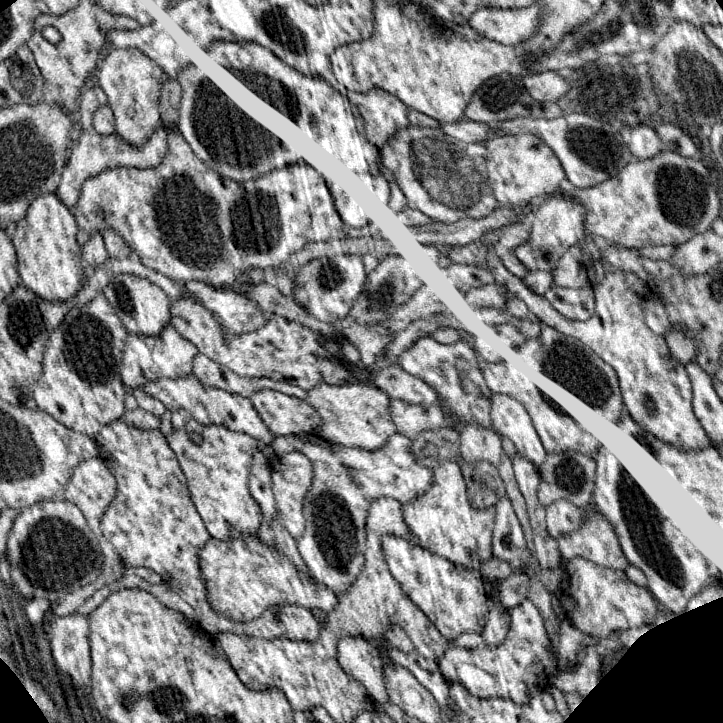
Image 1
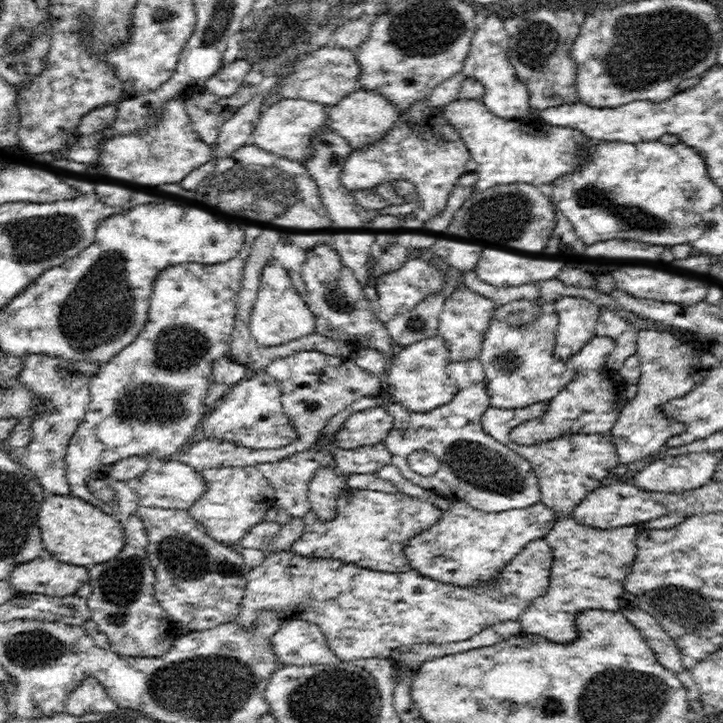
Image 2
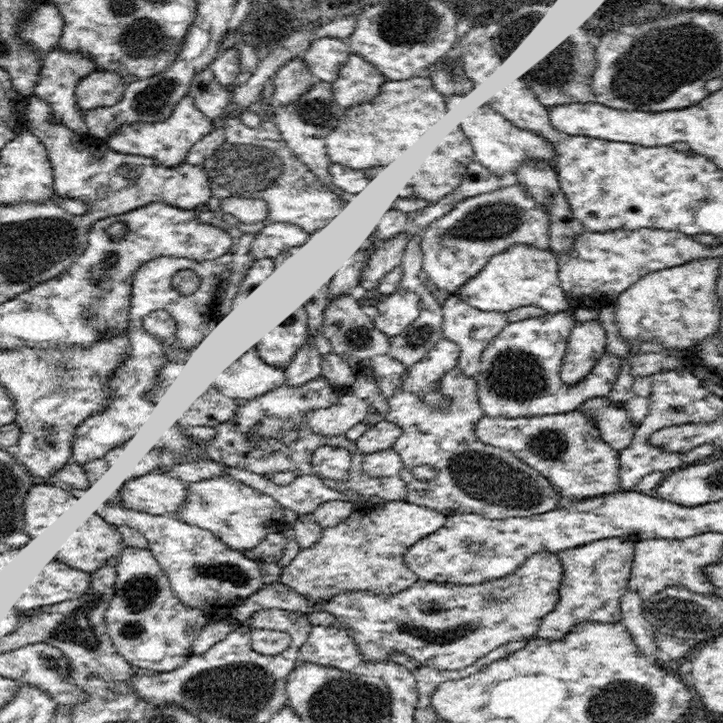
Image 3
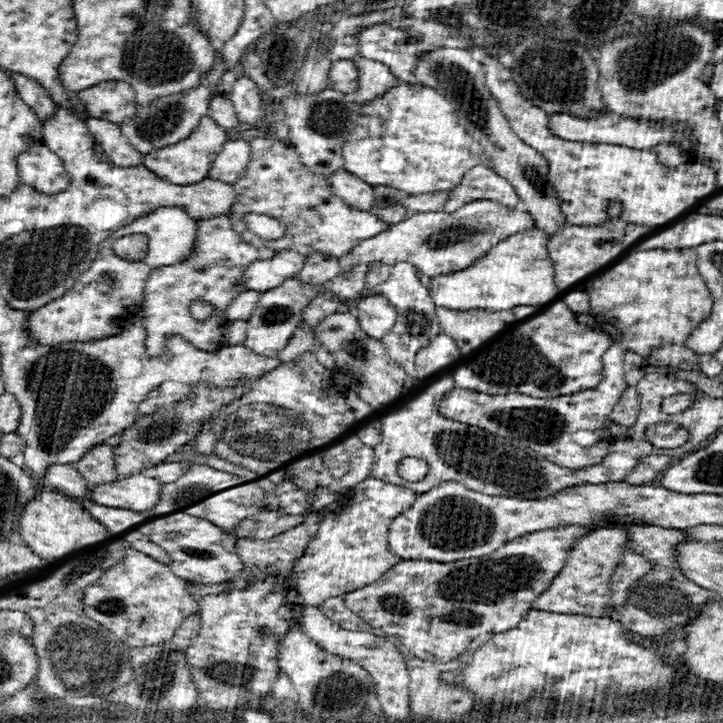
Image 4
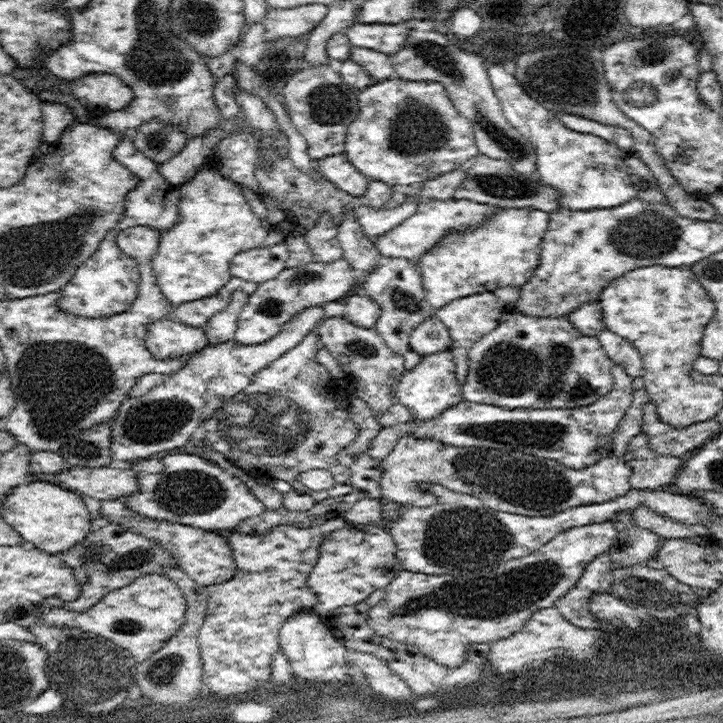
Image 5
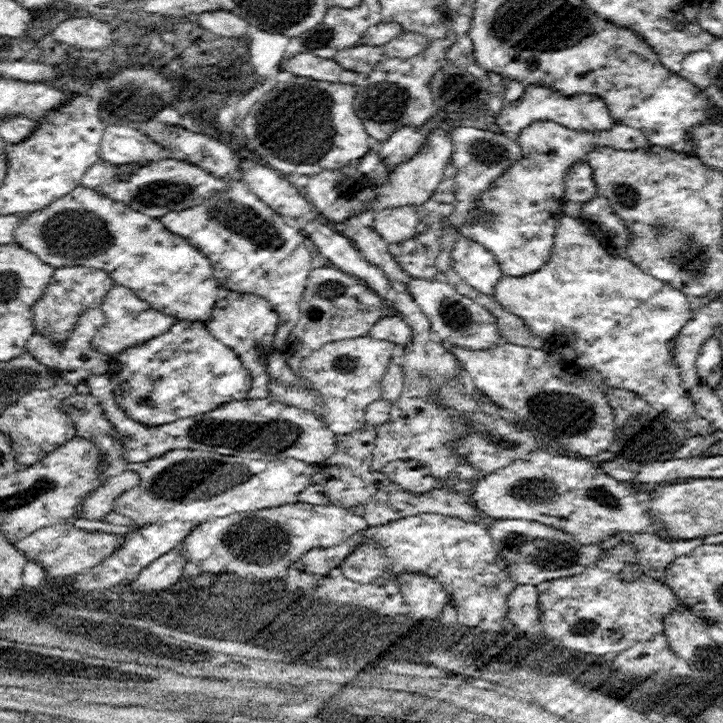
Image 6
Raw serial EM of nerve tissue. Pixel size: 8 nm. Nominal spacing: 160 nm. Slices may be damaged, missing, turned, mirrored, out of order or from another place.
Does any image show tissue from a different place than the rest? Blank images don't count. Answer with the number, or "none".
none

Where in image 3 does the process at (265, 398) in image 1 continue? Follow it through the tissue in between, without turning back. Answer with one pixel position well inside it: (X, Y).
(381, 435)

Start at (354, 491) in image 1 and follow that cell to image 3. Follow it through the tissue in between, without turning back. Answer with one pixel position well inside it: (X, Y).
(469, 477)

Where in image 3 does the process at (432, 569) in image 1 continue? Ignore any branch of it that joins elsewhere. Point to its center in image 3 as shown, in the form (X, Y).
(616, 426)

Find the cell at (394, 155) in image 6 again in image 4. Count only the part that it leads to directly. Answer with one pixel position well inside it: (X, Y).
(352, 191)

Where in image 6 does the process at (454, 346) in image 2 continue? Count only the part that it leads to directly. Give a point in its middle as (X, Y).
(245, 323)

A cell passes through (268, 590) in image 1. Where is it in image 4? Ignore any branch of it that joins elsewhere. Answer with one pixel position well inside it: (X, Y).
(454, 523)

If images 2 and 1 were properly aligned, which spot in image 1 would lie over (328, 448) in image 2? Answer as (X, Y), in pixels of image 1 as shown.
(250, 397)

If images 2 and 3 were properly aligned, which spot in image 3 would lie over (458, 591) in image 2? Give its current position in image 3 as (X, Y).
(468, 607)

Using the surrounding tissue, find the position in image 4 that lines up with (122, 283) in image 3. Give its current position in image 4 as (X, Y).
(133, 298)

